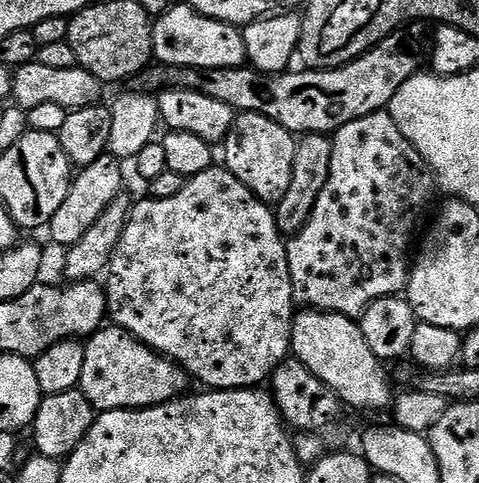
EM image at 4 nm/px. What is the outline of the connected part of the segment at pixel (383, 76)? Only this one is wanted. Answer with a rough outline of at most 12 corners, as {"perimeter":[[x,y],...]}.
{"perimeter":[[420,22],[340,68],[269,74],[149,66],[143,96],[185,88],[293,134],[385,111],[430,48]]}

